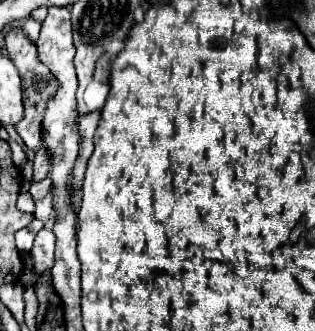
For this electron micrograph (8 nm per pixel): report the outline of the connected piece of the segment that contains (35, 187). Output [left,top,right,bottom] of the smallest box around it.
[30,175,52,201]

